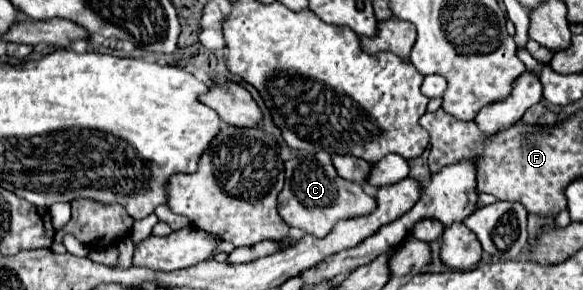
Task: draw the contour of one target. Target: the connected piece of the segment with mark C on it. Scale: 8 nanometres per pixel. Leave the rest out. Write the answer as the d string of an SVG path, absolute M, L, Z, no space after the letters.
M306 153L290 159L286 163L284 191L278 195L280 217L290 227L300 227L316 237L326 237L338 219L350 219L350 217L372 213L376 201L360 185L366 183L366 175L370 173L370 169L372 169L370 163L354 155L334 155L330 161L328 153Z

